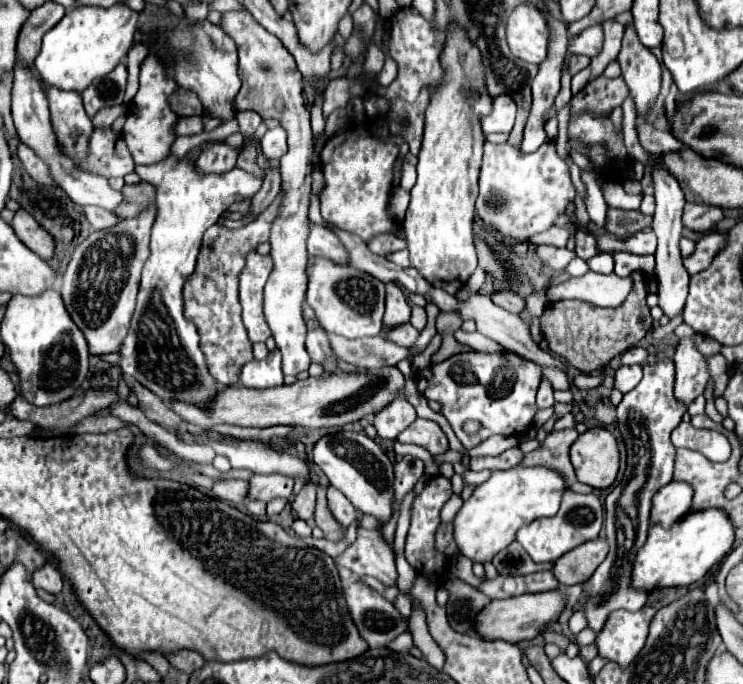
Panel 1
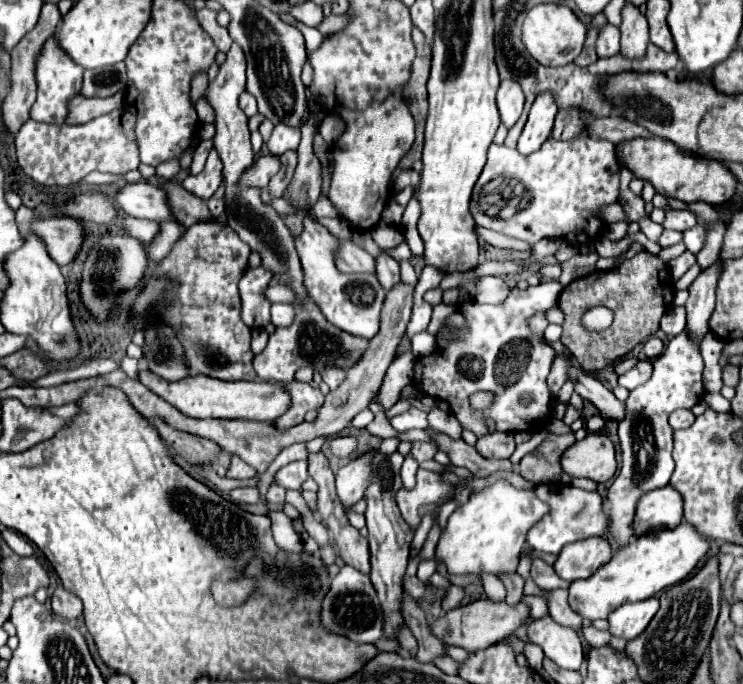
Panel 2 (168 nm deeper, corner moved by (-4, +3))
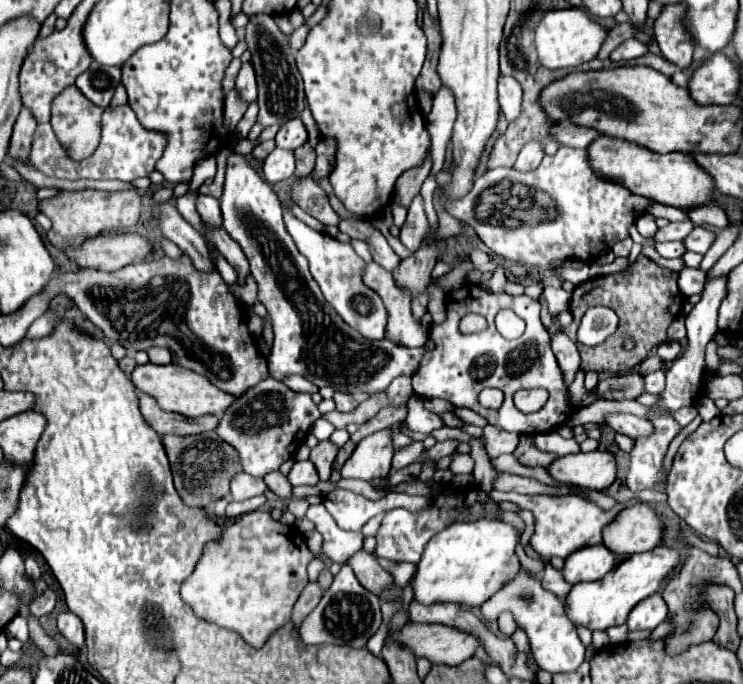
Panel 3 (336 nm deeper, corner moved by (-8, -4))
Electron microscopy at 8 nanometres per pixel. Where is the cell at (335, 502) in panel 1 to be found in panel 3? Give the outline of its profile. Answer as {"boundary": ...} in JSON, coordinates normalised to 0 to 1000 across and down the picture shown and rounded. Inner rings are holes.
{"boundary":[[[509,630],[498,639],[487,642],[482,654],[476,656],[474,668],[460,683],[463,700],[490,700],[501,703],[509,697],[520,697],[528,677],[528,648],[525,648],[525,630]]]}

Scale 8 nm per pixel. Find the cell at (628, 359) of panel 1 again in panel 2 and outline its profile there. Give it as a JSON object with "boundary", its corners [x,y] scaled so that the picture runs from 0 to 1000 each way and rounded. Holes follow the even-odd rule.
{"boundary":[[[878,491],[878,494],[867,503],[867,515],[869,515],[869,520],[872,520],[875,526],[880,526],[883,520],[888,520],[891,512],[894,512],[894,500],[891,500],[888,494],[883,494],[883,491]]]}

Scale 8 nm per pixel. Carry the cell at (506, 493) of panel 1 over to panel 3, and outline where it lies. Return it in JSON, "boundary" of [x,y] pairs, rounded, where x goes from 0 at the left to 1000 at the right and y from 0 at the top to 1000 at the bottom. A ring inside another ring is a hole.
{"boundary":[[[670,759],[603,768],[587,785],[581,785],[571,803],[555,849],[557,873],[573,885],[608,879],[630,887],[646,887],[703,835],[694,811],[697,791],[697,770]]]}

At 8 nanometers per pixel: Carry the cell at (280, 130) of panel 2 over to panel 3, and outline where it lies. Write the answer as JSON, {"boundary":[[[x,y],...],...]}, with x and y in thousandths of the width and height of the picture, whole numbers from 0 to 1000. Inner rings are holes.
{"boundary":[[[393,174],[393,180],[382,180],[382,186],[377,186],[377,192],[371,194],[371,212],[380,218],[396,221],[404,212],[409,212],[409,206],[415,206],[415,194],[404,174]]]}

